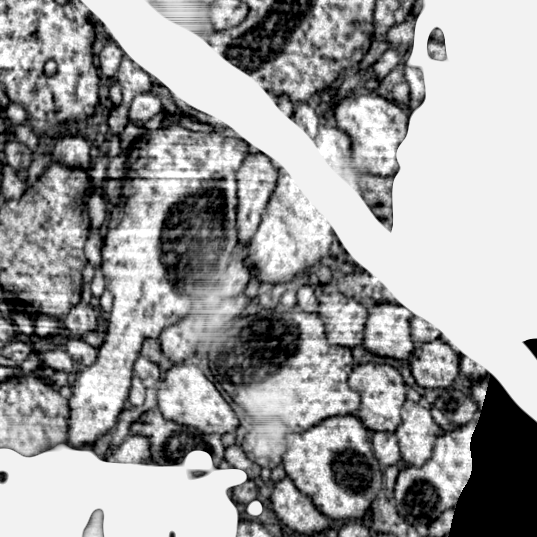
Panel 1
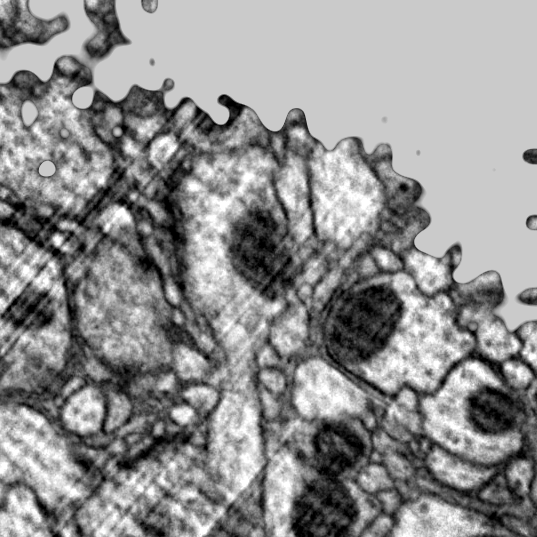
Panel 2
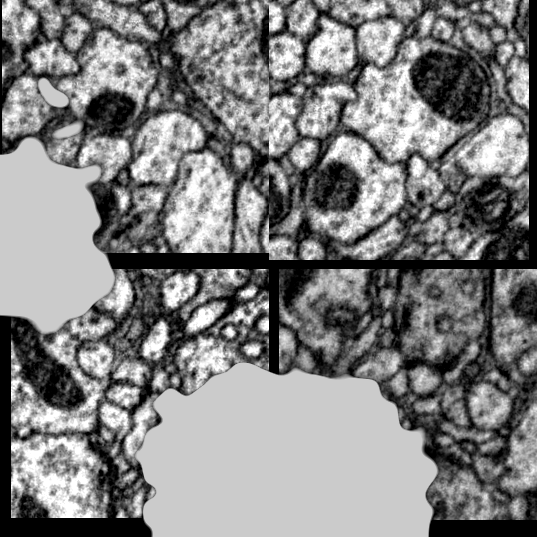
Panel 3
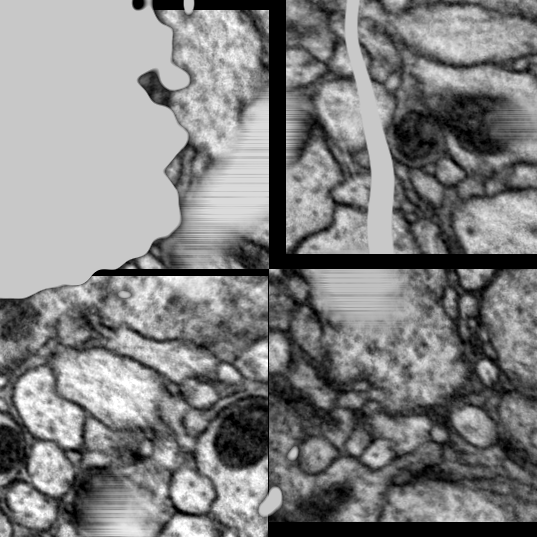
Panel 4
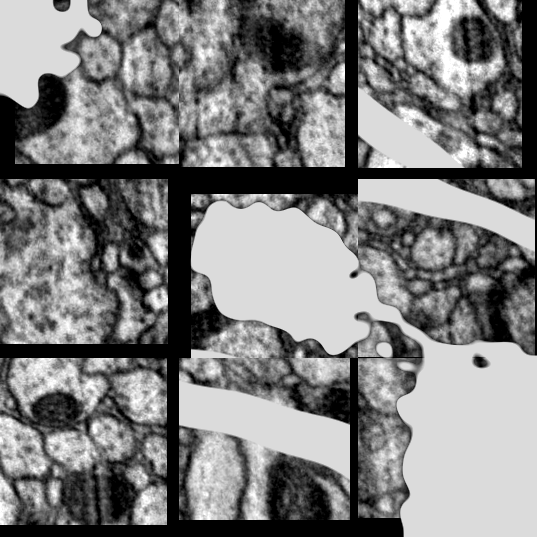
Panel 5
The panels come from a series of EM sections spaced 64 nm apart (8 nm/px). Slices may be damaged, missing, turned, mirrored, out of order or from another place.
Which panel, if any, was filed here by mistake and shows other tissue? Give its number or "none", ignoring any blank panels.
none

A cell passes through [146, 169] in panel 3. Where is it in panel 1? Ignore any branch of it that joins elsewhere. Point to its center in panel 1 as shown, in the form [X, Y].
[381, 133]

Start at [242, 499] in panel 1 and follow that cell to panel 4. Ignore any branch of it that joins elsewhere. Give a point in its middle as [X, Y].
[430, 189]

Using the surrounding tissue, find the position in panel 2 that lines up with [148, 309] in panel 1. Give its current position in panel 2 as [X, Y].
[249, 323]

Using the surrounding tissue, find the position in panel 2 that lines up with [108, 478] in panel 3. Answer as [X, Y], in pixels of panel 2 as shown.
[176, 207]

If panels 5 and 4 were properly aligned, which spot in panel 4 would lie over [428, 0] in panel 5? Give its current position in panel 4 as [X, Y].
[315, 226]

